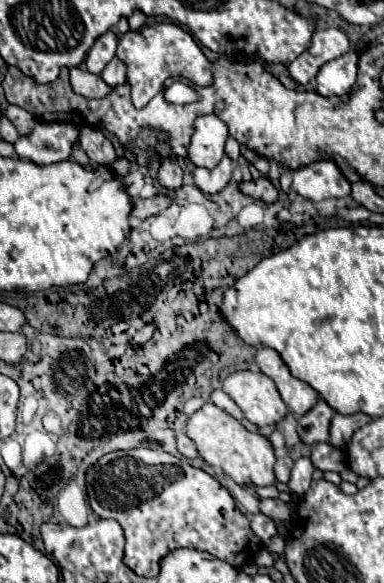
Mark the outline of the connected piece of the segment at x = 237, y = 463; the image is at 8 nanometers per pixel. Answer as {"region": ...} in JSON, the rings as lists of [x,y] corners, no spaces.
{"region":[[[205,402],[191,416],[187,424],[187,436],[197,444],[197,452],[207,464],[221,468],[237,484],[271,486],[275,482],[275,474],[273,474],[275,454],[269,438],[257,432],[249,432],[239,420],[235,420],[231,414],[227,414],[213,402]]]}

